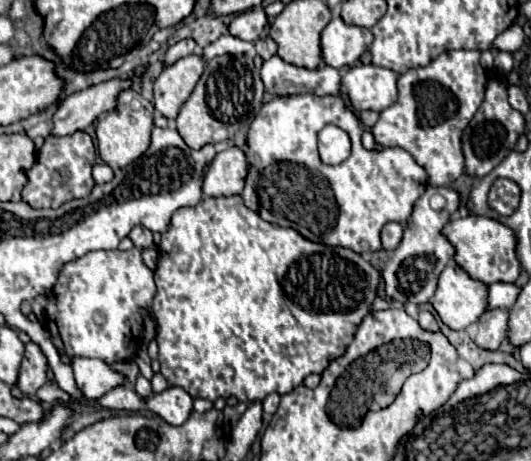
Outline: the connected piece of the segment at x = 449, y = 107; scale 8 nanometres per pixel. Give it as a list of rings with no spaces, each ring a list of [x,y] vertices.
[[[448,50],[434,58],[428,66],[410,68],[398,78],[398,100],[380,112],[378,122],[372,126],[374,140],[380,146],[400,146],[414,156],[414,160],[428,172],[428,184],[446,186],[464,172],[464,156],[460,148],[460,136],[464,126],[476,114],[484,100],[484,84],[488,80],[486,70],[480,66],[478,50]]]

